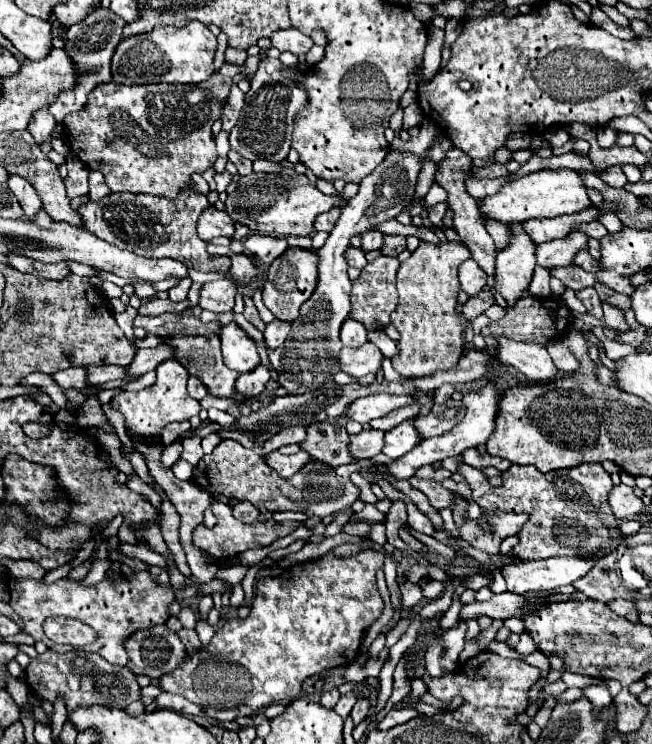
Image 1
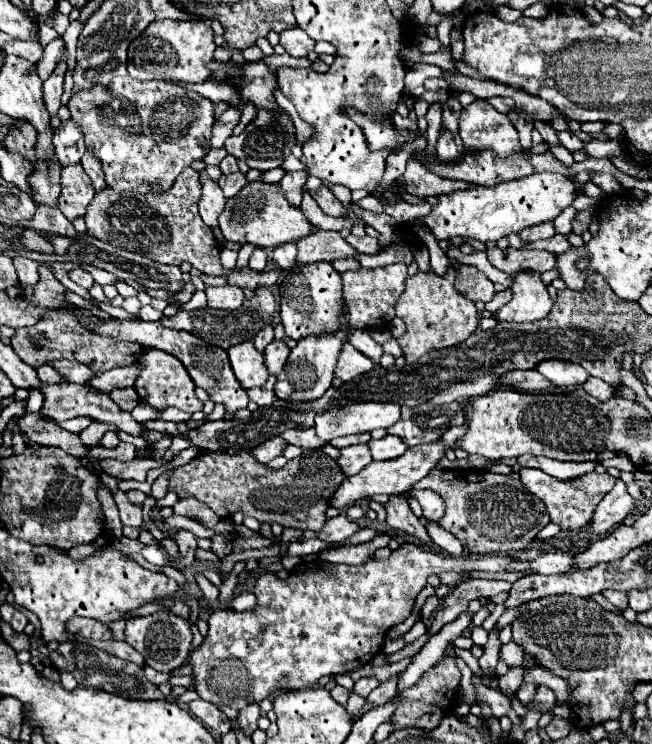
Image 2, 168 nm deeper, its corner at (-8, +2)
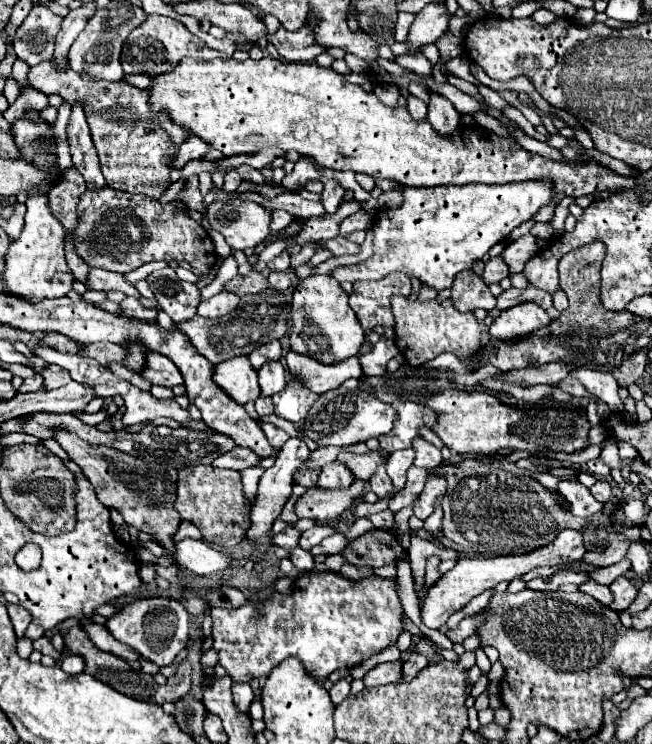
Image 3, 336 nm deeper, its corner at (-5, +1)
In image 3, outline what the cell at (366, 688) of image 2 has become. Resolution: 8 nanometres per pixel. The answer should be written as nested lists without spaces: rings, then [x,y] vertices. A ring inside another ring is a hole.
[[[403,660],[379,664],[379,666],[375,666],[373,670],[367,672],[363,682],[365,682],[367,688],[379,686],[379,684],[389,684],[389,682],[401,682],[401,678],[403,678],[401,668],[403,668]]]

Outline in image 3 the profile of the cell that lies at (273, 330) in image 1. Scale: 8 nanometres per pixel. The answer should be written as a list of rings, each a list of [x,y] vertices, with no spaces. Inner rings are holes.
[[[267,362],[259,370],[259,386],[263,396],[273,396],[285,386],[285,368],[281,362]]]

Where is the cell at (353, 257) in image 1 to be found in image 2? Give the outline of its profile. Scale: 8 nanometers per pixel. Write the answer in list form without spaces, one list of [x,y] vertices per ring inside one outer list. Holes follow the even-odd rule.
[[[314,229],[310,237],[304,237],[296,245],[298,245],[298,255],[296,255],[298,265],[314,263],[314,261],[350,259],[356,255],[356,251],[336,231]]]

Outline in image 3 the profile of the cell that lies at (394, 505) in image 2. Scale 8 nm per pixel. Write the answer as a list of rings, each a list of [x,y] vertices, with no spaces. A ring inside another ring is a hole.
[[[379,466],[379,468],[375,470],[375,474],[369,478],[369,488],[371,488],[379,498],[383,498],[383,496],[393,488],[391,478],[389,478],[387,472],[385,472],[385,466]]]

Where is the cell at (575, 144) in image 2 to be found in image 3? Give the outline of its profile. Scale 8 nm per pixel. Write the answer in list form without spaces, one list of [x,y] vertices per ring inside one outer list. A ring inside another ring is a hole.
[[[507,106],[504,108],[503,112],[508,118],[516,122],[528,136],[533,137],[541,142],[545,142],[545,140],[547,140],[547,135],[538,134],[534,130],[534,126],[524,117],[519,109],[513,106]]]

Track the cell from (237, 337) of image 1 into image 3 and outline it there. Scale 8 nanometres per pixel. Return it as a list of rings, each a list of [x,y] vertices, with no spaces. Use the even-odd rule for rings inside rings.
[[[231,358],[231,362],[215,366],[213,382],[241,406],[255,402],[261,396],[257,372],[251,368],[249,358]]]

